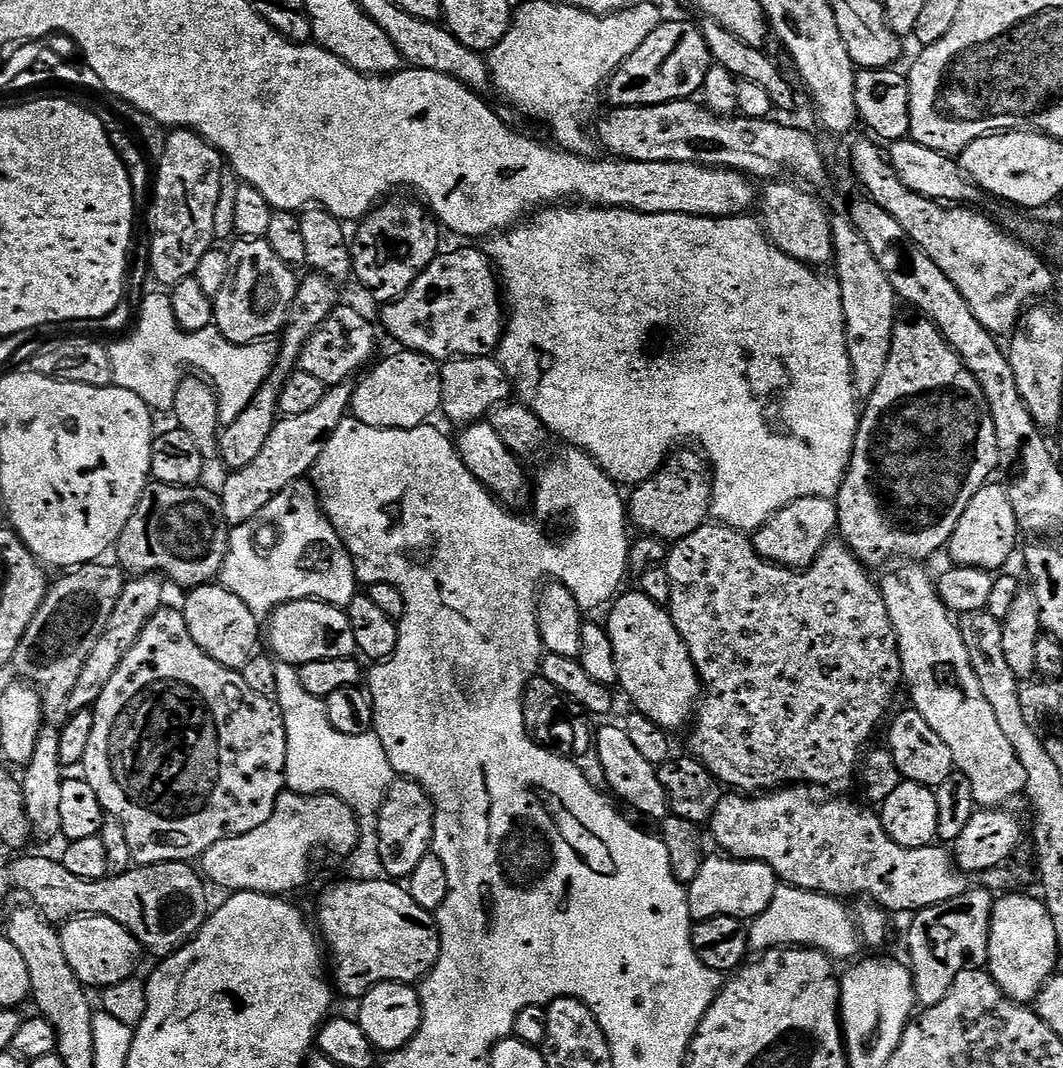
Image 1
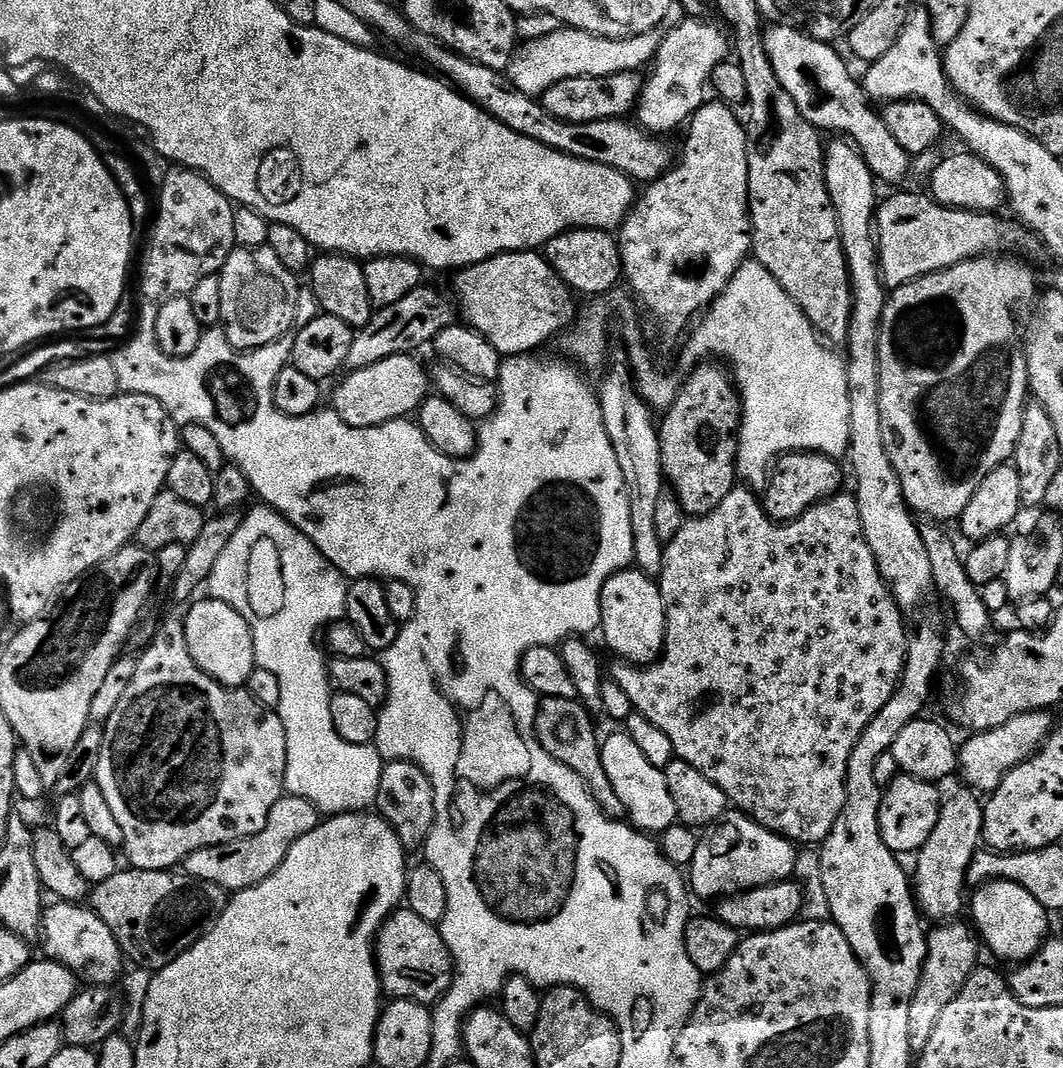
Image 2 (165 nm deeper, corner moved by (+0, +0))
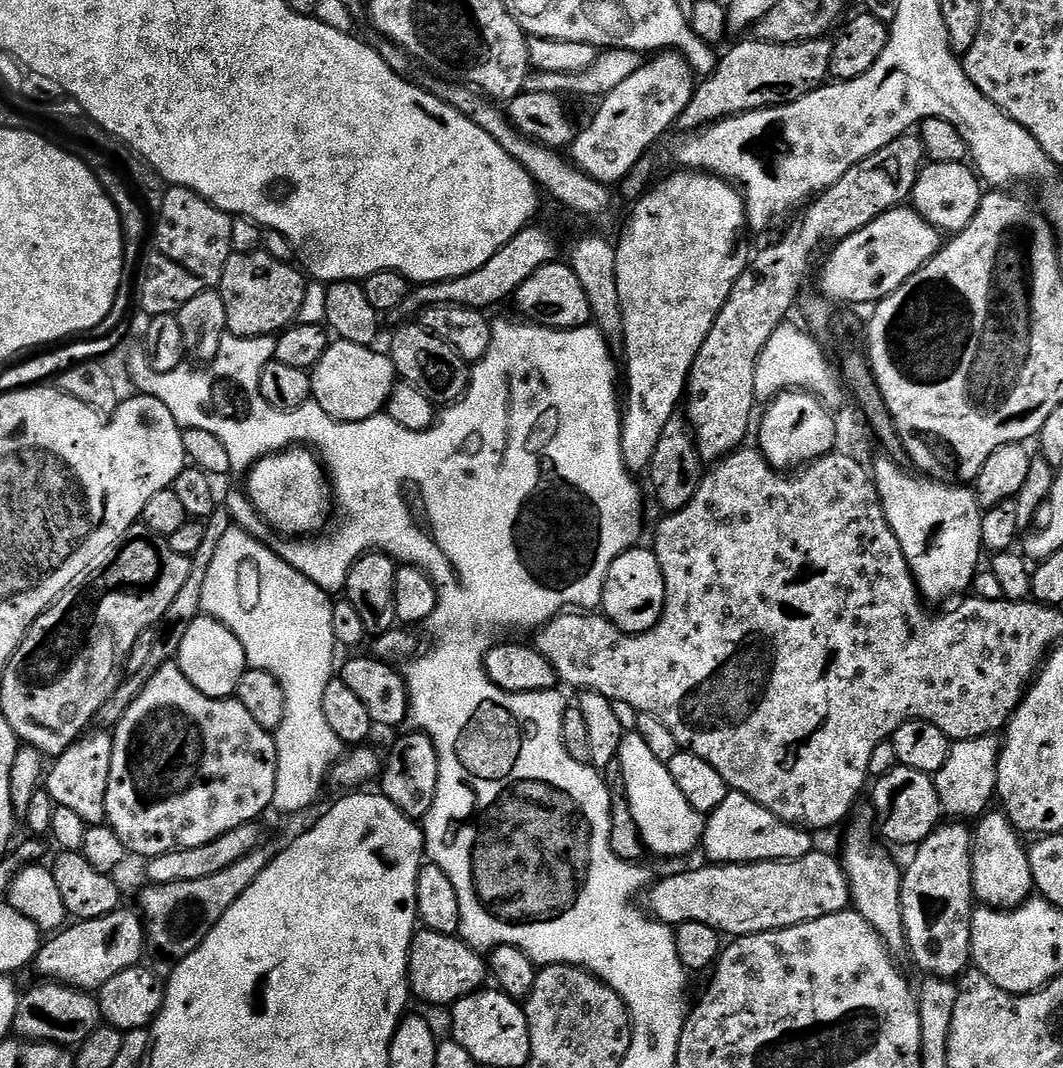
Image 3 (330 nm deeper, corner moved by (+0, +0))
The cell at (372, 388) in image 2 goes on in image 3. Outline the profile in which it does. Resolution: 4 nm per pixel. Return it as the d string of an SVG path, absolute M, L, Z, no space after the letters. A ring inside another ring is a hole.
M339 338L329 343L326 354L311 368L312 400L330 418L346 422L362 422L366 418L381 415L388 407L390 394L396 388L398 377L392 357L375 347L355 344Z

